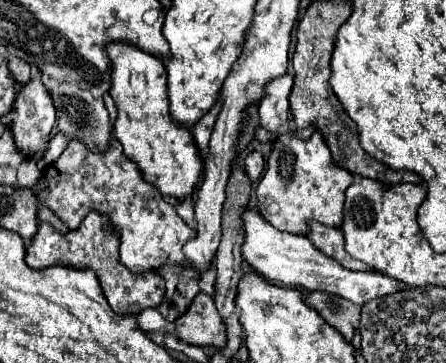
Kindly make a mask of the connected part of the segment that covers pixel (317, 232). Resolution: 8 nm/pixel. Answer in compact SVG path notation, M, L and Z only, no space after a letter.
M311 223L311 231L309 231L309 241L321 251L325 253L327 257L333 257L339 265L343 265L345 269L351 269L351 271L373 271L369 265L349 257L345 253L345 239L343 239L343 233L339 229L333 229L333 227L327 227L327 225L321 225L321 223Z

